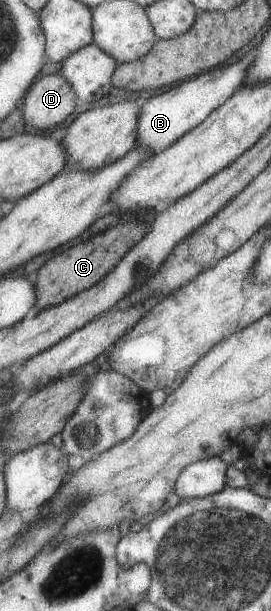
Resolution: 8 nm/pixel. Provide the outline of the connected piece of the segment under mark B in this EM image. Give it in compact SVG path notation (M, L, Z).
M252 53L232 65L201 74L177 83L164 93L149 98L140 109L138 146L151 154L167 149L174 141L202 123L215 108L218 108L245 81L244 75L252 58Z

